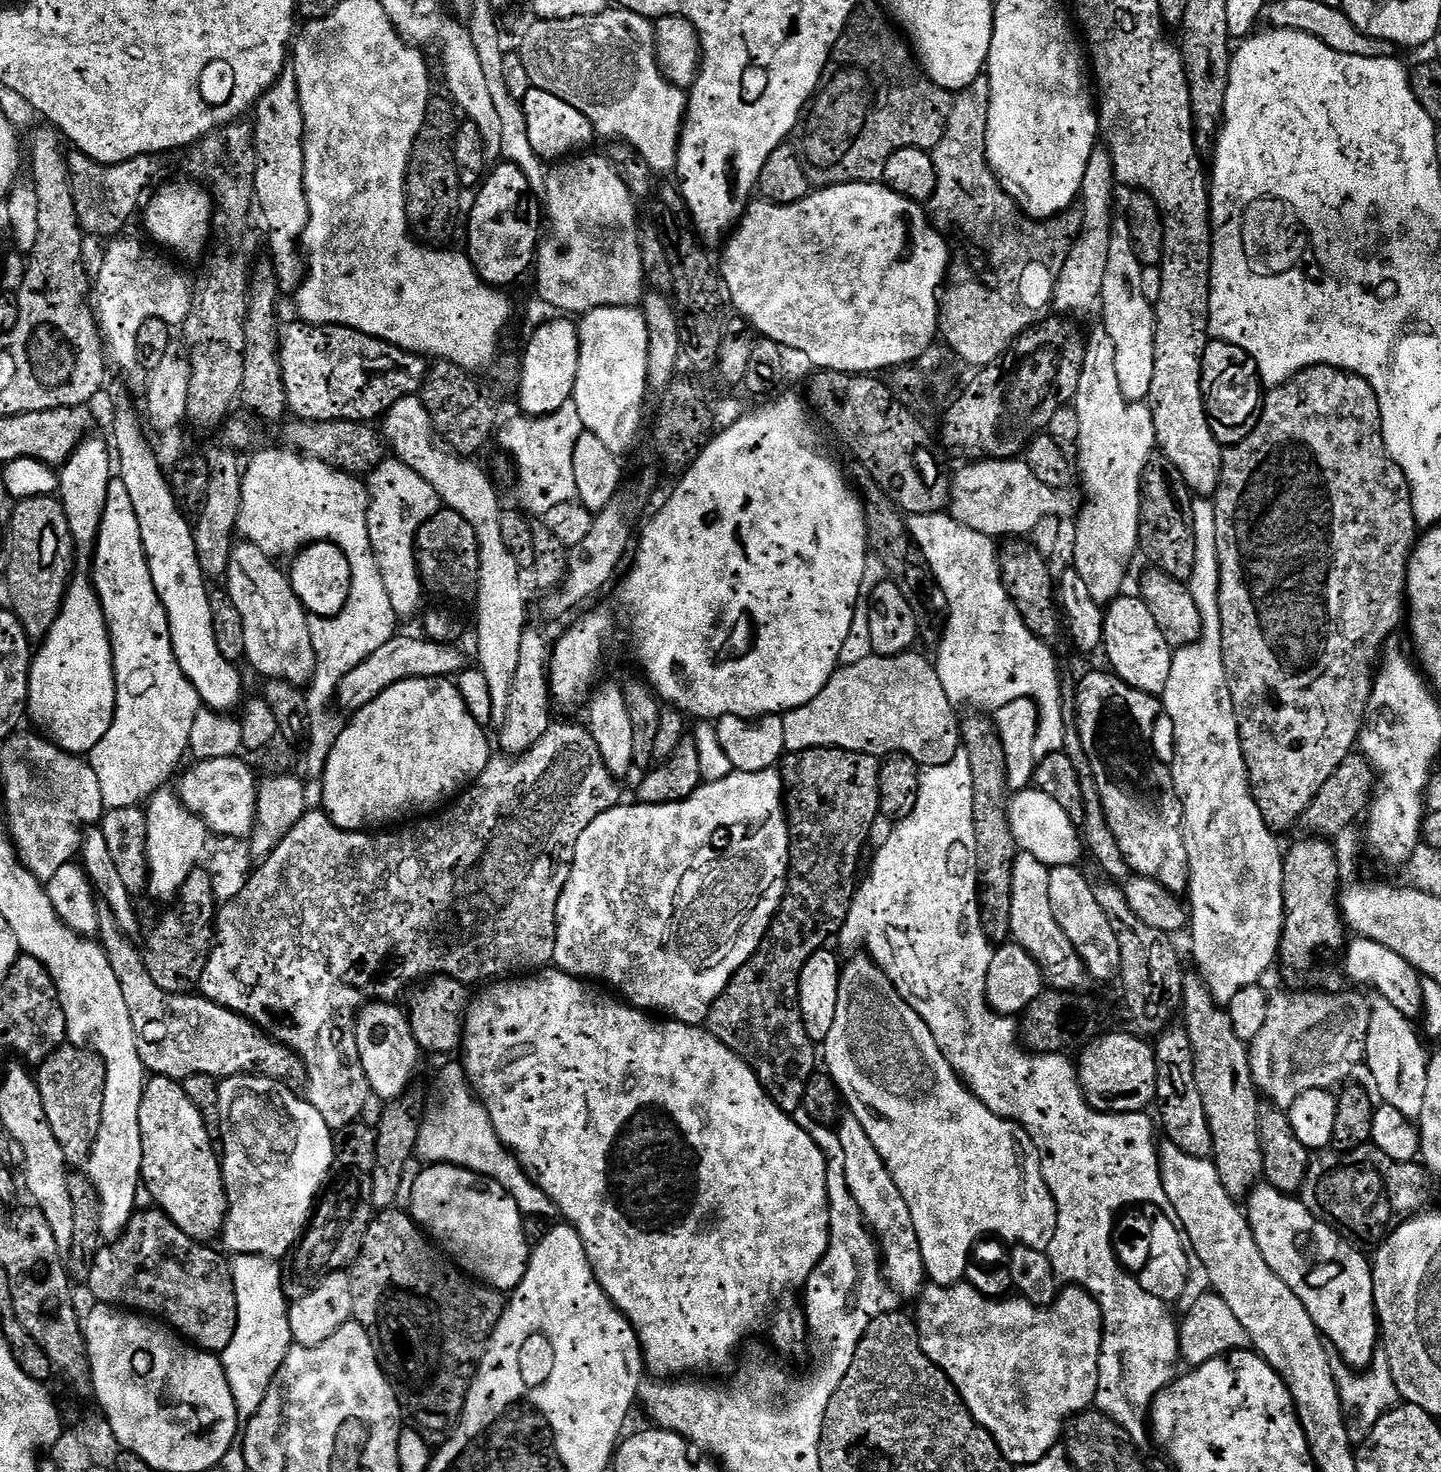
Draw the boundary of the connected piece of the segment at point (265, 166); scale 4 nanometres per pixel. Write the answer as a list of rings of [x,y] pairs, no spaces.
[[[286,70],[274,86],[262,94],[254,109],[256,134],[255,190],[253,197],[261,212],[270,246],[270,258],[284,294],[295,293],[305,275],[306,264],[296,253],[308,225],[308,199],[304,189],[304,115],[298,98],[295,71]]]

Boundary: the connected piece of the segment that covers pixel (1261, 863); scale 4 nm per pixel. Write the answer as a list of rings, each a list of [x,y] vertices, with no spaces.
[[[1196,498],[1192,501],[1192,516],[1194,542],[1194,574],[1186,581],[1190,594],[1194,598],[1194,606],[1198,606],[1198,614],[1202,618],[1202,630],[1200,636],[1192,644],[1184,648],[1175,649],[1172,653],[1172,665],[1170,666],[1170,679],[1166,682],[1166,690],[1162,693],[1162,712],[1172,723],[1172,736],[1176,739],[1176,764],[1171,765],[1172,777],[1178,798],[1182,802],[1184,811],[1184,841],[1186,842],[1186,858],[1188,859],[1188,891],[1186,893],[1186,904],[1190,909],[1190,933],[1192,932],[1192,960],[1196,963],[1195,971],[1199,973],[1210,994],[1217,1003],[1226,1006],[1238,994],[1238,990],[1246,990],[1246,986],[1260,984],[1263,976],[1272,968],[1272,963],[1277,963],[1280,950],[1280,935],[1284,932],[1284,857],[1285,853],[1280,852],[1280,844],[1277,833],[1269,828],[1267,822],[1262,818],[1262,810],[1252,797],[1252,789],[1248,787],[1248,771],[1242,754],[1242,742],[1240,741],[1240,727],[1234,710],[1234,702],[1230,694],[1230,686],[1226,678],[1226,668],[1222,658],[1222,614],[1218,594],[1220,593],[1220,563],[1218,562],[1218,526],[1216,525],[1216,505],[1211,499]]]

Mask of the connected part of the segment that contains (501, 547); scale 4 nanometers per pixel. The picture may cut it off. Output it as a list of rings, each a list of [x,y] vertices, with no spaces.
[[[419,395],[407,396],[382,417],[382,435],[395,459],[401,460],[414,474],[426,478],[440,495],[443,507],[454,510],[474,526],[480,551],[480,569],[476,572],[476,652],[480,655],[479,671],[488,683],[490,716],[496,722],[503,721],[506,702],[510,698],[510,682],[518,668],[518,646],[524,629],[529,625],[528,596],[520,585],[521,561],[517,560],[502,538],[502,505],[492,480],[472,458],[457,456],[440,439],[431,414]]]

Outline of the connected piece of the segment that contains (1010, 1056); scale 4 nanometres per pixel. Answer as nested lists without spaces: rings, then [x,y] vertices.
[[[964,751],[956,753],[954,759],[946,762],[942,766],[924,768],[920,773],[920,793],[918,794],[918,806],[914,806],[914,814],[910,818],[899,821],[896,828],[884,840],[884,845],[876,852],[876,857],[872,860],[872,869],[868,872],[868,877],[863,877],[862,883],[857,887],[856,895],[852,897],[852,908],[848,911],[849,929],[853,928],[858,935],[864,939],[867,955],[877,966],[886,973],[888,981],[896,988],[899,994],[908,1005],[913,1008],[930,1026],[930,1034],[934,1034],[934,1042],[938,1042],[938,1050],[942,1050],[944,1057],[950,1062],[950,1066],[955,1072],[960,1073],[965,1084],[971,1088],[984,1105],[994,1114],[998,1114],[1007,1120],[1013,1120],[1016,1124],[1021,1124],[1028,1131],[1030,1138],[1040,1151],[1040,1165],[1042,1166],[1042,1178],[1046,1178],[1046,1186],[1058,1206],[1058,1230],[1054,1230],[1054,1242],[1050,1242],[1048,1247],[1048,1257],[1056,1271],[1057,1281],[1068,1286],[1085,1288],[1098,1302],[1102,1310],[1102,1322],[1104,1323],[1104,1337],[1102,1338],[1102,1350],[1098,1358],[1098,1390],[1096,1391],[1095,1407],[1103,1412],[1128,1433],[1132,1443],[1143,1446],[1150,1440],[1150,1409],[1152,1400],[1163,1388],[1168,1387],[1173,1380],[1177,1379],[1178,1372],[1175,1372],[1176,1364],[1181,1363],[1180,1358],[1180,1334],[1177,1321],[1172,1321],[1169,1305],[1163,1304],[1154,1294],[1146,1294],[1142,1290],[1139,1279],[1135,1275],[1129,1274],[1121,1267],[1116,1258],[1113,1248],[1113,1228],[1116,1226],[1118,1217],[1127,1209],[1127,1204],[1139,1204],[1146,1206],[1150,1200],[1156,1200],[1160,1206],[1167,1205],[1166,1190],[1162,1186],[1160,1177],[1160,1154],[1158,1151],[1158,1140],[1155,1140],[1156,1132],[1152,1129],[1152,1120],[1144,1112],[1099,1112],[1091,1108],[1084,1099],[1084,1089],[1080,1086],[1080,1077],[1075,1063],[1072,1064],[1064,1054],[1033,1054],[1027,1051],[1021,1041],[1018,1031],[1018,1024],[1011,1016],[1002,1016],[999,1012],[992,1011],[988,1004],[986,994],[986,974],[990,974],[990,962],[994,945],[989,940],[988,935],[982,930],[980,921],[980,901],[978,899],[978,854],[976,853],[976,843],[974,842],[974,774],[970,770],[970,758]]]

